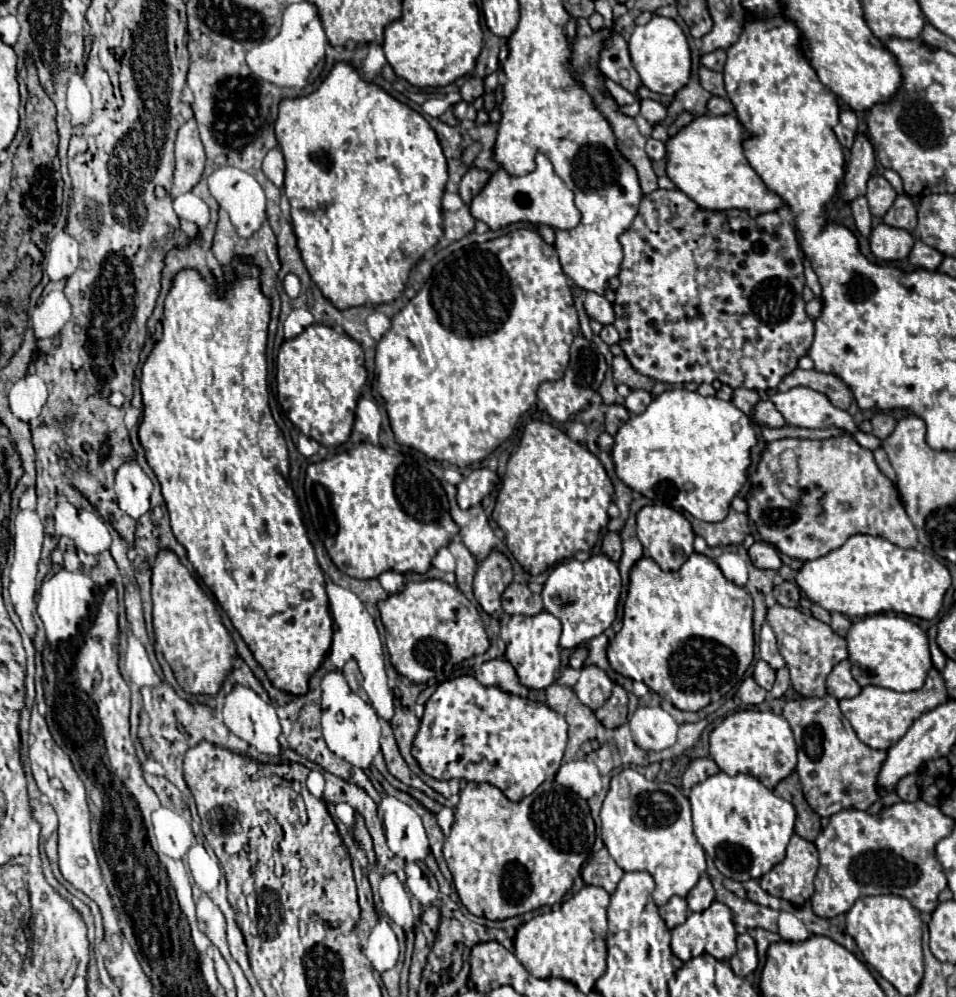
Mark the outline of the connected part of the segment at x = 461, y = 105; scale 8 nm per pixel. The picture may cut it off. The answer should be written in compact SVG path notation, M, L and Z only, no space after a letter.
M458 101L458 105L454 105L454 115L456 115L456 119L470 119L470 121L474 121L476 119L476 109L470 105L470 103L466 103L466 101Z

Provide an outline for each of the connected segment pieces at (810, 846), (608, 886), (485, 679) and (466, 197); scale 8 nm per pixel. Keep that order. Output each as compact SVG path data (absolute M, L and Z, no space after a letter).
M792 835L786 857L768 875L762 875L760 887L794 905L806 903L814 895L814 877L818 871L818 851L814 843Z
M602 847L598 853L590 857L586 867L582 869L582 879L588 885L596 885L612 893L622 879L624 871L614 863L614 859L608 855L608 851Z
M492 659L474 669L474 677L484 687L498 687L518 697L528 697L528 689L520 685L514 667L506 659Z
M470 167L470 169L466 171L466 175L462 177L460 189L458 189L458 193L462 195L462 201L464 201L466 205L470 205L472 197L482 191L482 187L488 183L488 179L490 179L490 175L488 175L486 171L476 169L476 167Z

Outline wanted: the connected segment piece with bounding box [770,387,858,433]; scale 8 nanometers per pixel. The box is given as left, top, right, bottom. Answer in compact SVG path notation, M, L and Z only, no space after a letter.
M794 387L784 393L776 393L770 401L782 413L786 425L790 427L806 427L806 429L826 429L826 427L842 427L854 433L858 427L852 417L834 407L826 395L812 391L808 387Z

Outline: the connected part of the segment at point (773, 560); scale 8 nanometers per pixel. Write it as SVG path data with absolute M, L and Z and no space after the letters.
M756 541L748 549L748 557L760 569L780 569L782 567L778 551L770 543L764 543L764 541Z

